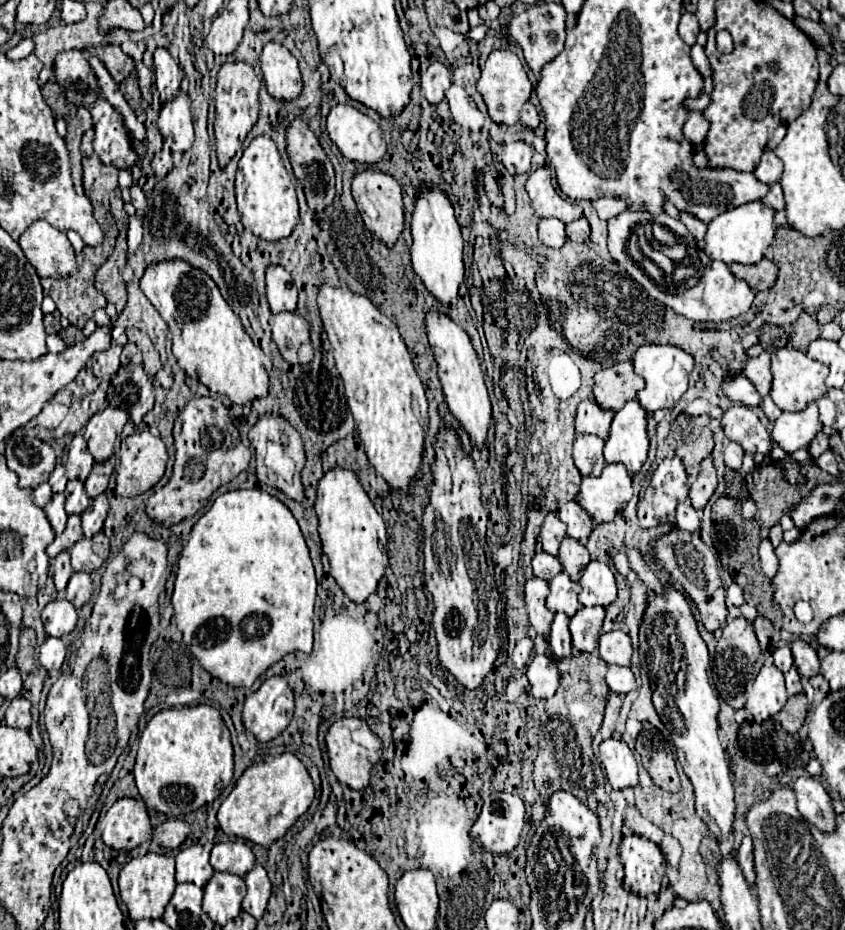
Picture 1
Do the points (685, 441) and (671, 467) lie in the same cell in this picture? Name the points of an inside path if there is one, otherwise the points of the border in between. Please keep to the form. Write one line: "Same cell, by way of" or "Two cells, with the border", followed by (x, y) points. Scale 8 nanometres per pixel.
Two cells, with the border (675, 455), (678, 456), (678, 458), (680, 458), (680, 460), (683, 462), (687, 477), (689, 479)

